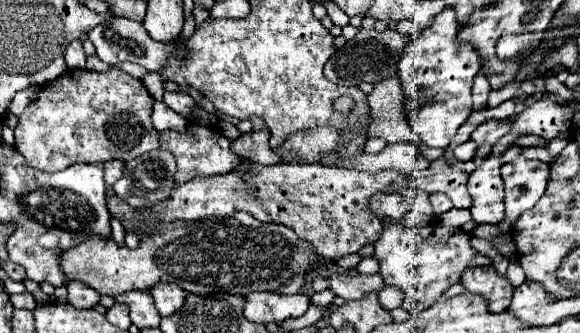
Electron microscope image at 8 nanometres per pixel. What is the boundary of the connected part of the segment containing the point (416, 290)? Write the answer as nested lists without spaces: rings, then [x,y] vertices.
[[[389,223],[375,243],[375,259],[379,261],[379,275],[387,285],[395,285],[403,293],[403,305],[411,315],[419,315],[431,307],[453,283],[461,279],[461,271],[477,255],[469,243],[469,233],[461,229],[447,229],[443,235],[421,237],[413,229]]]

